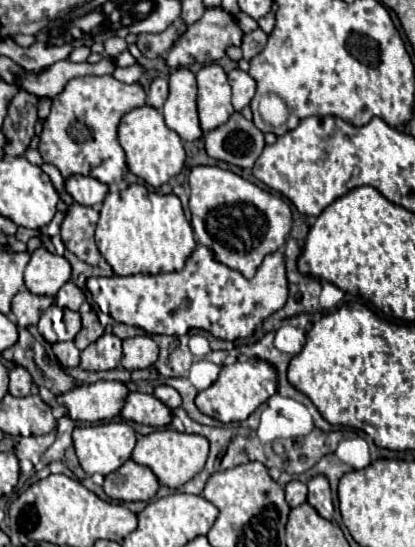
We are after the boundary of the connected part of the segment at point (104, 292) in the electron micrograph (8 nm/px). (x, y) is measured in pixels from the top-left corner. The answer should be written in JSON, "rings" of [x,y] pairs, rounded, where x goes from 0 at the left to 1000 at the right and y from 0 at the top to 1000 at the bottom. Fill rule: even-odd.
{"rings":[[[480,446],[465,468],[451,475],[446,490],[412,501],[320,501],[320,505],[267,505],[267,508],[214,508],[210,527],[251,572],[267,574],[272,585],[301,589],[311,596],[345,600],[359,611],[402,611],[441,614],[460,603],[499,603],[533,622],[576,622],[614,607],[614,600],[648,581],[658,570],[687,559],[692,552],[692,505],[687,505],[687,472],[682,464],[653,461],[639,468],[610,508],[590,508],[576,494],[561,494],[533,483],[518,472],[518,461]]]}

